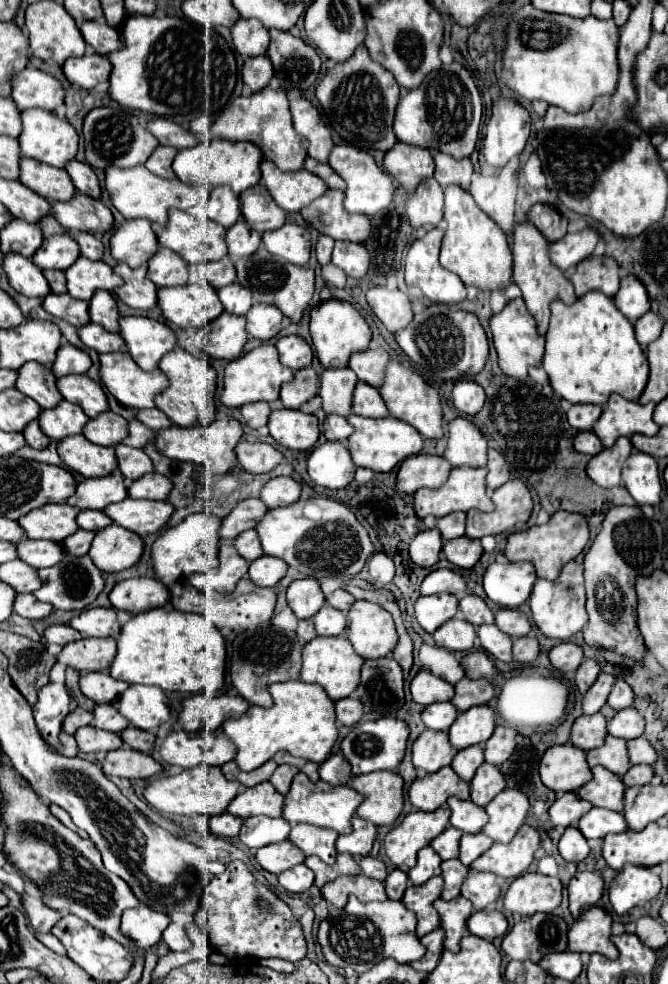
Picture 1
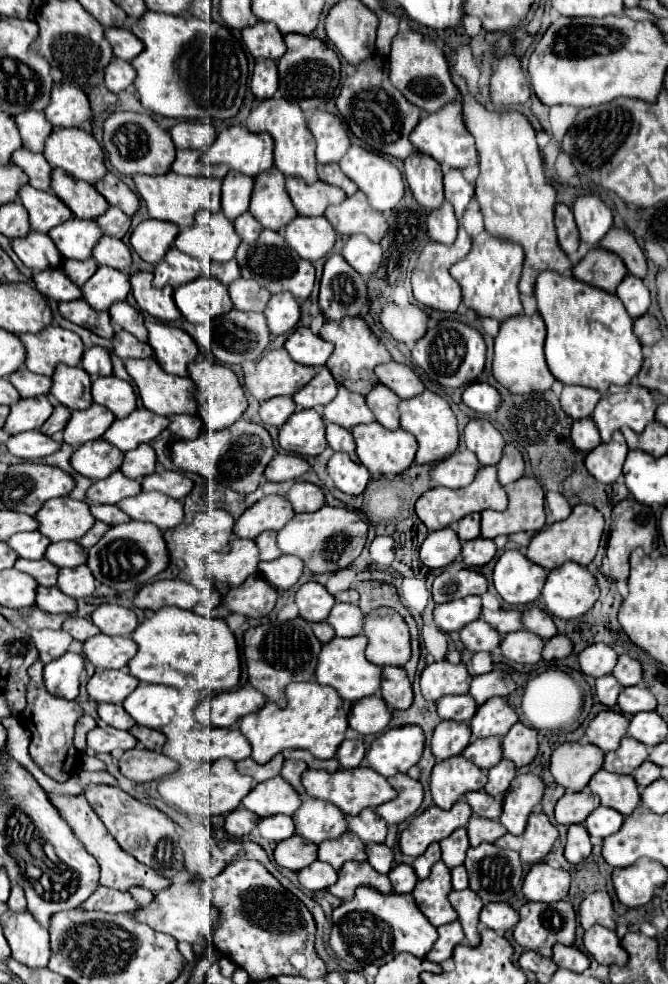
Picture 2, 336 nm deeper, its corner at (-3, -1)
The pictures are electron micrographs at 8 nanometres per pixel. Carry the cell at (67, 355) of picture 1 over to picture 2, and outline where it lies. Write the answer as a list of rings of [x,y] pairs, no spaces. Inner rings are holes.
[[[92,347],[84,351],[82,357],[82,367],[90,375],[90,379],[98,379],[102,375],[112,375],[112,361],[106,349],[102,347]]]

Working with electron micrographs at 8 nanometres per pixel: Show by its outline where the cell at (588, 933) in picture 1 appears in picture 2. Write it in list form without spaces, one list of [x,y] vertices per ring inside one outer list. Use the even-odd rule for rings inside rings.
[[[594,925],[584,933],[584,947],[586,951],[600,963],[600,965],[626,965],[628,953],[620,945],[620,939],[614,931]]]

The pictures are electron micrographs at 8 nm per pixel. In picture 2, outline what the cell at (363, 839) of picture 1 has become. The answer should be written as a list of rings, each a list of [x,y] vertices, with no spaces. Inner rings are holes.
[[[364,809],[358,815],[346,815],[346,821],[348,829],[356,833],[364,843],[384,843],[386,821],[374,809]]]

